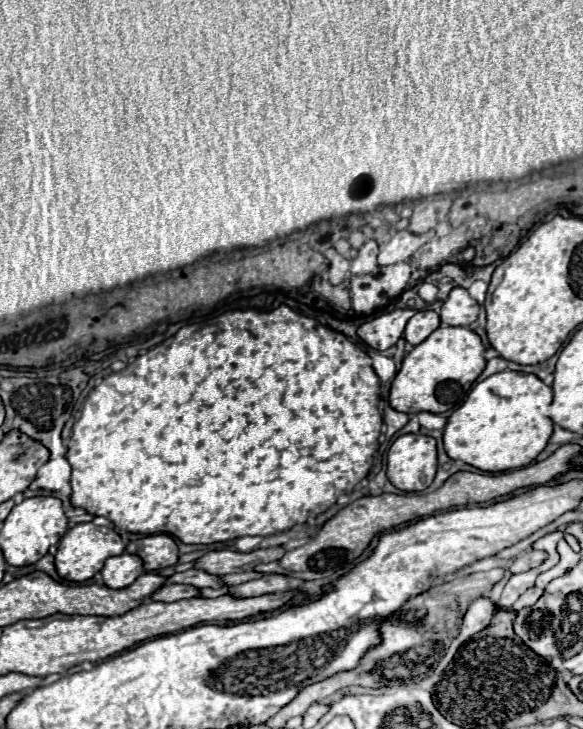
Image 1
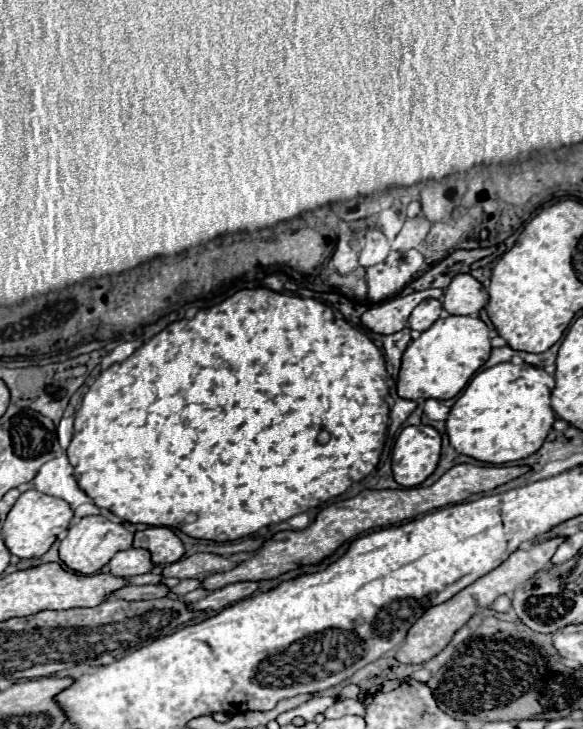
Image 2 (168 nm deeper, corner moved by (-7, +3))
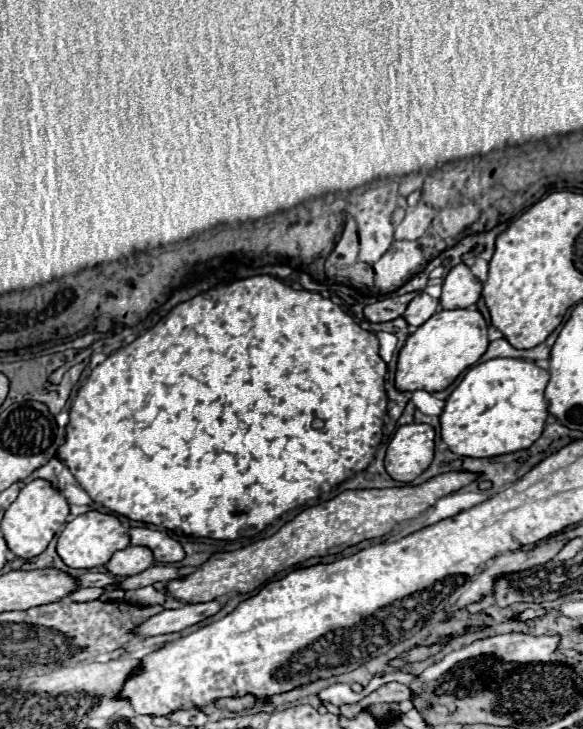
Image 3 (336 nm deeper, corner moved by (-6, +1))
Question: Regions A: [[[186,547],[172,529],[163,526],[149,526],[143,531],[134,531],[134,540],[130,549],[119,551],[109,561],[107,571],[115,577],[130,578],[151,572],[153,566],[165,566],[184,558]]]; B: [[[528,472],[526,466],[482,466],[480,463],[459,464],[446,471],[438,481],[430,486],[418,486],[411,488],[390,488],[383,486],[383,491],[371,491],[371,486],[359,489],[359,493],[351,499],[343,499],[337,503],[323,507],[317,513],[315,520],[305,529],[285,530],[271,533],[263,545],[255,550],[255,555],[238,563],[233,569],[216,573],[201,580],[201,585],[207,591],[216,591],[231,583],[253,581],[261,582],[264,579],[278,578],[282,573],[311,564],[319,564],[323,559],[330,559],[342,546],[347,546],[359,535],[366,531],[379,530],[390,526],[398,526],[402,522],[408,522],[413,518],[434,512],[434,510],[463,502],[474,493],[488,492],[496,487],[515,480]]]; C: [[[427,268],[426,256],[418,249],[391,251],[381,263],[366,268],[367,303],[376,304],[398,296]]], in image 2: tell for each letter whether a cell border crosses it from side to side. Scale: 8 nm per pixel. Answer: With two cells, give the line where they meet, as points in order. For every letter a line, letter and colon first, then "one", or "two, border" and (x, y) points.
A: two, border (132, 546), (145, 548), (150, 553), (154, 564)
B: one
C: one

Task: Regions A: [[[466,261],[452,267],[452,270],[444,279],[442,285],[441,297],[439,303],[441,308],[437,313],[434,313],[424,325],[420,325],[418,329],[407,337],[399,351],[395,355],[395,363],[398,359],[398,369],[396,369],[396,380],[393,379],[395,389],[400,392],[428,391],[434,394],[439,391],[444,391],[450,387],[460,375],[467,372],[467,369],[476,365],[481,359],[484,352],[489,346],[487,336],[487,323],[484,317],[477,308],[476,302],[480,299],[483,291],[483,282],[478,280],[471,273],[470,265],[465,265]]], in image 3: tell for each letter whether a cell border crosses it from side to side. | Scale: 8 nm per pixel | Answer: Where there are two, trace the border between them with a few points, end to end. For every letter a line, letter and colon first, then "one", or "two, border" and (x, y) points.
A: two, border (474, 306), (457, 308), (440, 309)

